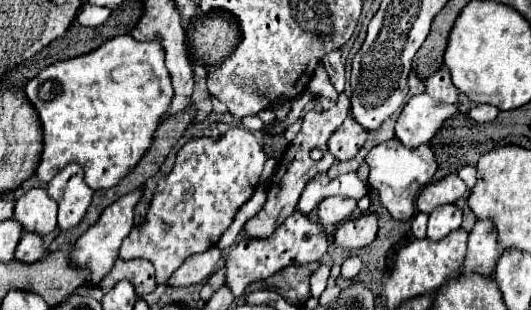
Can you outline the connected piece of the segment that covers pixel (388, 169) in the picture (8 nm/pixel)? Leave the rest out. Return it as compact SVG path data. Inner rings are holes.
M392 138L372 148L366 156L366 164L370 166L368 184L380 194L380 202L384 204L384 208L396 220L410 220L416 210L416 196L432 180L436 172L436 160L430 146L422 144L418 148L406 148L398 138Z

